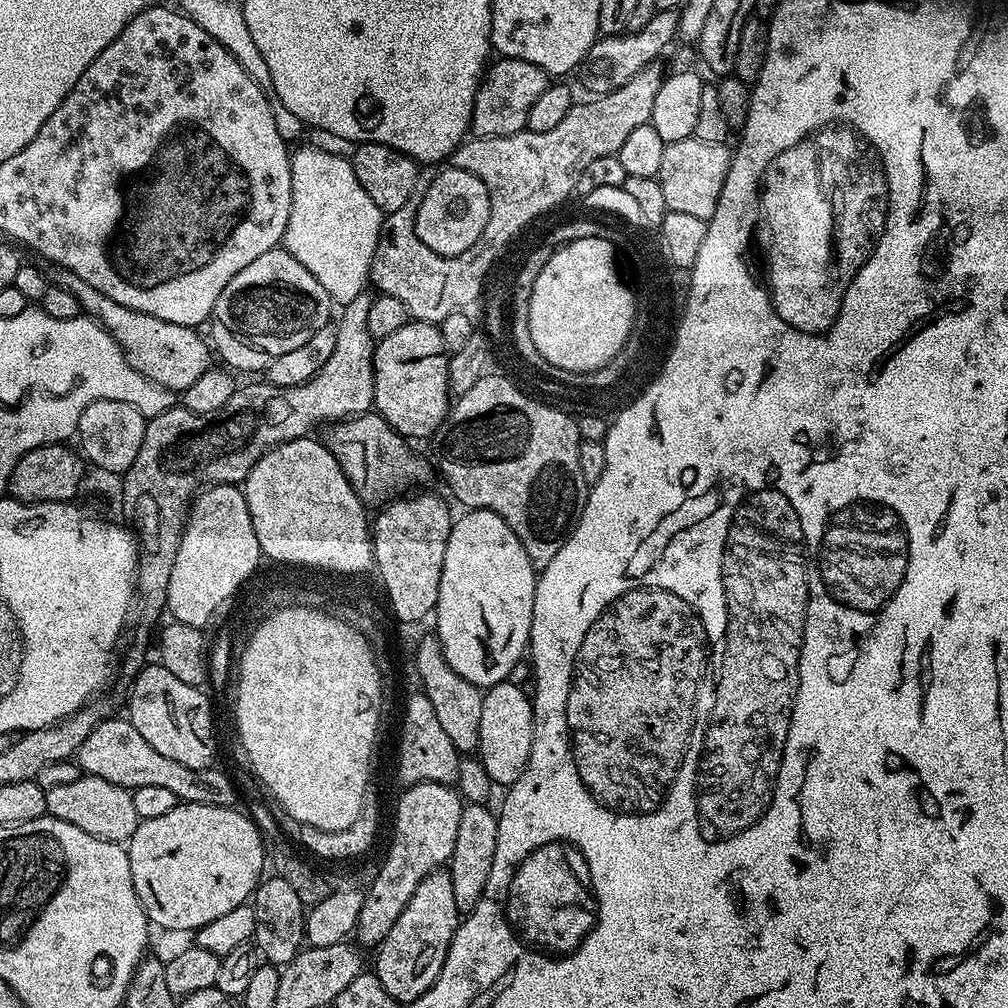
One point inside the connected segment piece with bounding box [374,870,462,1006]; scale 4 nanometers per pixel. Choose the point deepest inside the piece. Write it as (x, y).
(411, 957)

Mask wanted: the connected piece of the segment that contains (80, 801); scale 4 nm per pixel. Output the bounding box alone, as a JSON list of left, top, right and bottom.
[46,774,140,844]

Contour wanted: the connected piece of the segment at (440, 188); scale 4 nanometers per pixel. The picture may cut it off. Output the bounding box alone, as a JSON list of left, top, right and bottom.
[412,167,490,256]

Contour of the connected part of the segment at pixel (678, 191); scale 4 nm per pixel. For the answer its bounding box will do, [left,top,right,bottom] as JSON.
[658,136,733,222]

